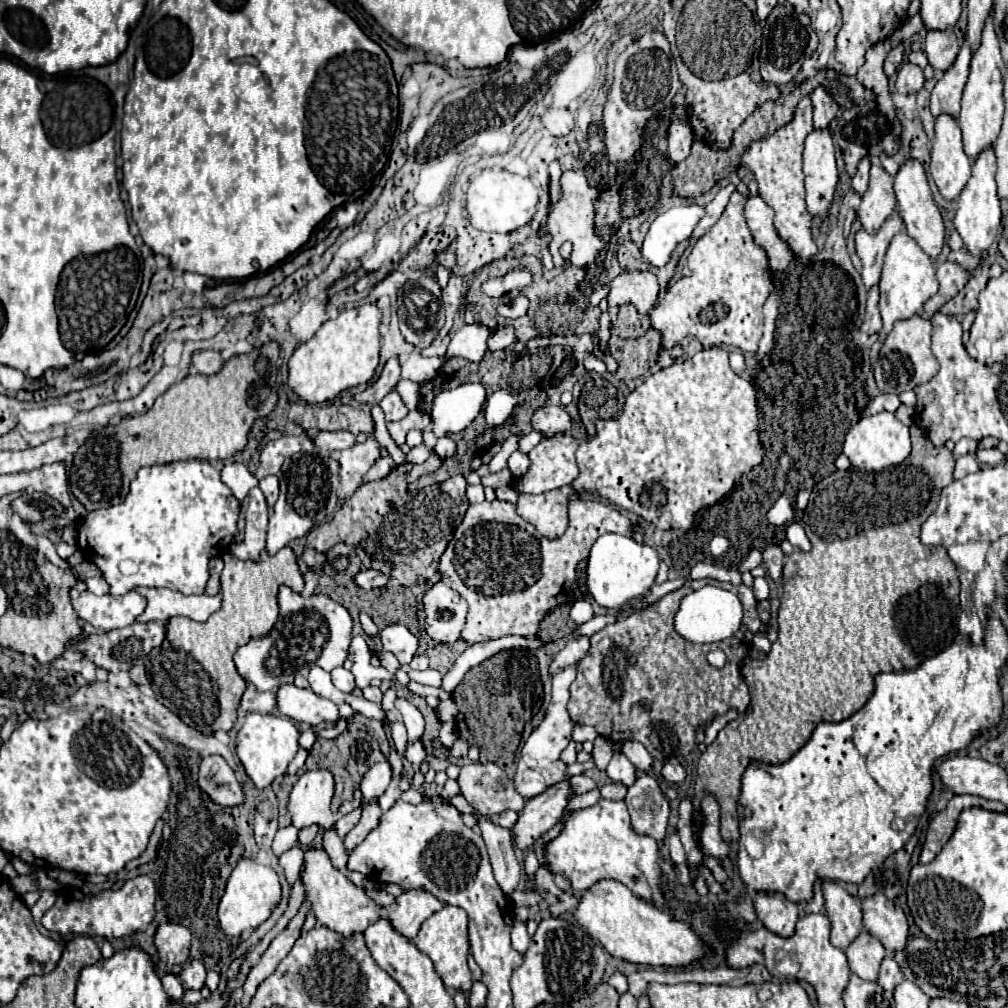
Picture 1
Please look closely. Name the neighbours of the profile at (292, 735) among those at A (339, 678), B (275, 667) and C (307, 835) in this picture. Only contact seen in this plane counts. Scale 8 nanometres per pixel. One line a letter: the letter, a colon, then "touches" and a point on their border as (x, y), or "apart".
A: apart
B: apart
C: apart

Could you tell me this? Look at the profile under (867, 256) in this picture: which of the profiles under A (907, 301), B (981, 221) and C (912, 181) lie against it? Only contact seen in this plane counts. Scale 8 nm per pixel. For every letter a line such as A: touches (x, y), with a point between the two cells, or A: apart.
A: touches (884, 255)
B: apart
C: touches (900, 217)

